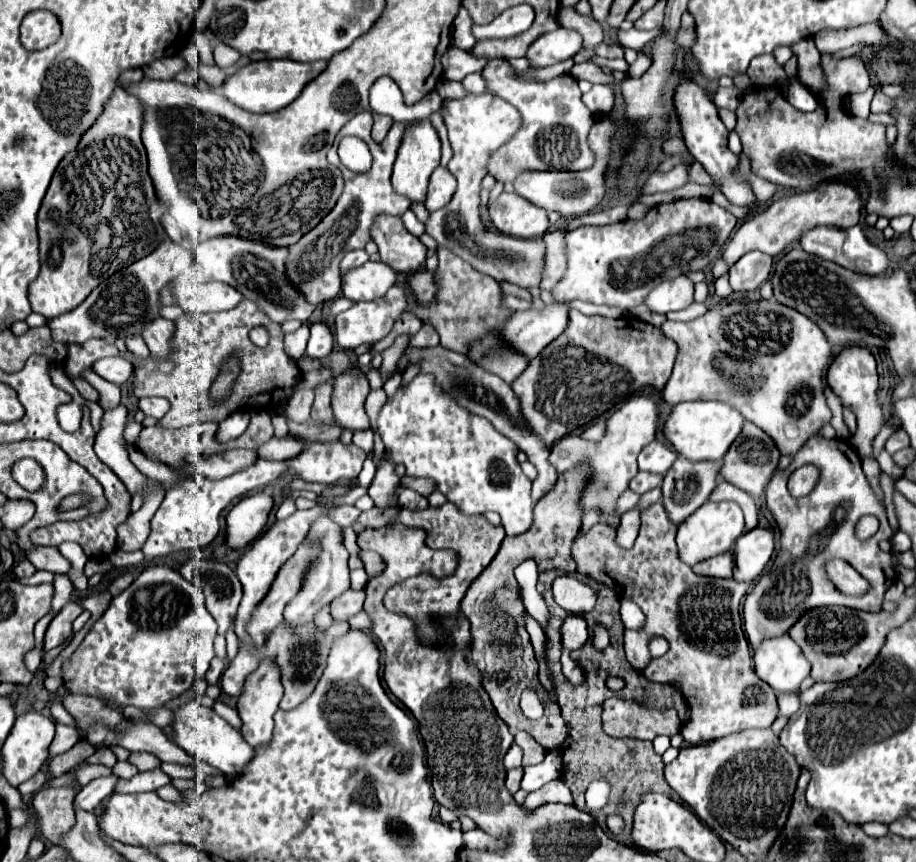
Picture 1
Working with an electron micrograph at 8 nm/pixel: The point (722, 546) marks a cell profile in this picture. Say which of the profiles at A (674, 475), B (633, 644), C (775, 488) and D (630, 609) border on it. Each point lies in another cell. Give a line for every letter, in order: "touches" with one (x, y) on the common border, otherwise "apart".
A: touches (694, 512)
B: touches (677, 550)
C: apart
D: apart

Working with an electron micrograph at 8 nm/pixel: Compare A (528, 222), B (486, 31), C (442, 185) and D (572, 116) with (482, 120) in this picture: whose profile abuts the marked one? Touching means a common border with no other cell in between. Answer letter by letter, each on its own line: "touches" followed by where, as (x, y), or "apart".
A: touches (515, 236)
B: apart
C: touches (453, 193)
D: touches (515, 133)

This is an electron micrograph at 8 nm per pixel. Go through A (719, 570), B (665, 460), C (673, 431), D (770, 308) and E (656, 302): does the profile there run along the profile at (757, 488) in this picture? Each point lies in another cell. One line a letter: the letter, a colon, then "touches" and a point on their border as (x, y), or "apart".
A: apart
B: apart
C: touches (733, 441)
D: touches (766, 433)
E: apart

